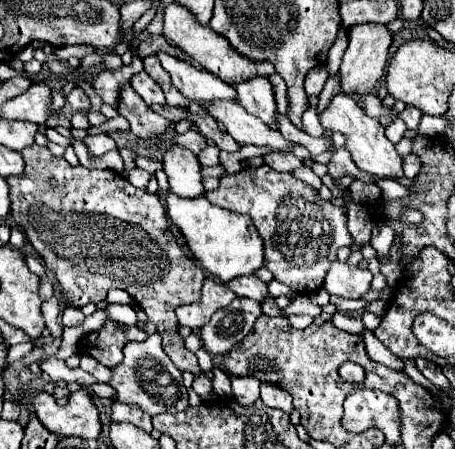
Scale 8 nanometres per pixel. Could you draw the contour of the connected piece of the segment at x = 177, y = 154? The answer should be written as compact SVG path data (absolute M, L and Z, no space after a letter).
M167 147L163 153L163 171L167 173L169 187L175 195L199 197L205 193L201 183L201 163L187 147Z

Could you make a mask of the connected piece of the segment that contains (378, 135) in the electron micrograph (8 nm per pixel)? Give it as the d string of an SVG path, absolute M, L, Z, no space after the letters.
M347 93L335 95L331 99L329 107L319 115L319 121L321 121L323 131L345 135L345 139L347 139L345 149L351 153L353 163L361 171L367 171L367 173L379 175L379 177L403 177L401 157L395 151L395 145L385 137L385 129L375 119L367 117L351 95L347 95Z

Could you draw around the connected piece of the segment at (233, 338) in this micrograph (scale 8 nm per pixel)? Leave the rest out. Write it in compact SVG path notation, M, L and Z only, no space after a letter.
M237 297L227 307L215 311L211 321L201 327L203 347L213 355L225 355L235 343L251 333L255 319L261 315L261 305L253 299Z

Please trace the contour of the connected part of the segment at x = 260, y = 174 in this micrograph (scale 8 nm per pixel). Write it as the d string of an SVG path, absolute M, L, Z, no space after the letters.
M269 165L247 167L237 175L223 177L219 189L205 193L205 197L227 211L243 213L253 219L255 229L265 241L263 267L267 267L277 281L301 295L321 289L331 259L337 259L337 249L353 245L343 207L323 201L315 187L295 179L291 173L273 171Z

